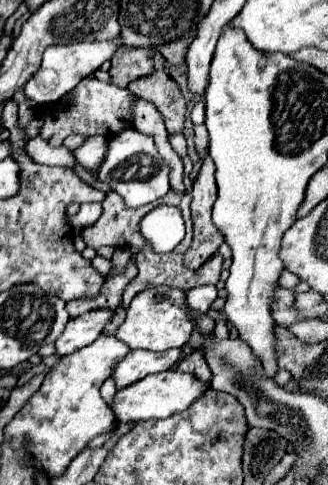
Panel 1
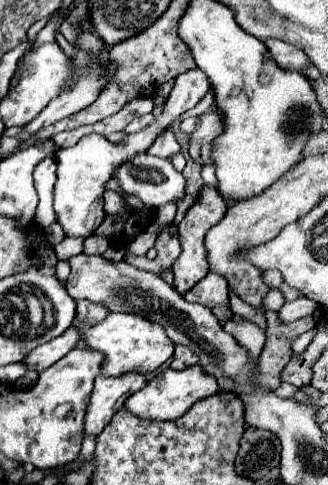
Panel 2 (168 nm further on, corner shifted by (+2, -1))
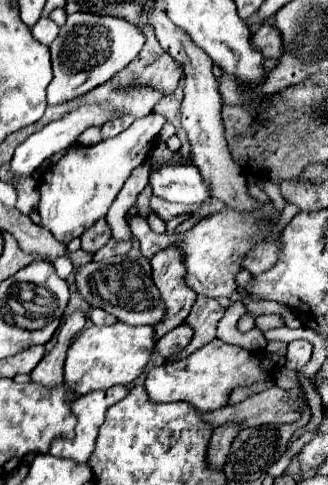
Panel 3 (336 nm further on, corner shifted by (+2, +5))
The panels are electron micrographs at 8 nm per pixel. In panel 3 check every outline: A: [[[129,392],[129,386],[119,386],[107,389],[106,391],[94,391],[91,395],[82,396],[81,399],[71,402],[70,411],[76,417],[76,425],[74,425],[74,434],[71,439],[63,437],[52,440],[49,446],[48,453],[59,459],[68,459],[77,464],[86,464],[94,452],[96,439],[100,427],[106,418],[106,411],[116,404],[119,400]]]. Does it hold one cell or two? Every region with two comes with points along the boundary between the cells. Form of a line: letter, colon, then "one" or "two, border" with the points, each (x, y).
A: one

